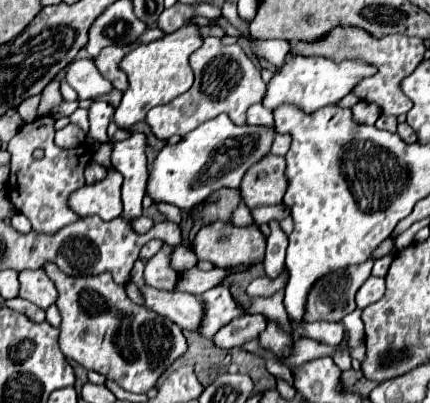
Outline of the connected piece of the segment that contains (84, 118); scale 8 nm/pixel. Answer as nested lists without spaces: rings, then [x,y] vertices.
[[[77,108],[70,116],[70,122],[81,127],[85,134],[89,131],[88,111],[87,109]]]

